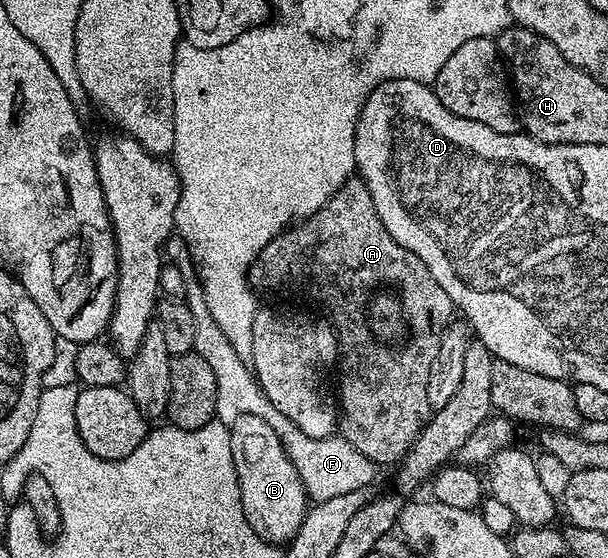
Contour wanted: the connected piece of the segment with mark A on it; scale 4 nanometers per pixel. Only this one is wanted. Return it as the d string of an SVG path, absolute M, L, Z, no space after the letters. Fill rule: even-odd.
M360 178L348 180L314 216L286 228L261 251L261 255L257 257L257 263L251 269L251 280L254 285L262 284L265 288L290 288L293 292L306 292L311 299L318 300L319 303L326 304L329 307L327 316L333 325L333 329L337 332L337 342L341 355L339 360L341 381L337 384L337 392L335 388L335 396L339 401L340 435L355 450L359 451L360 454L365 454L376 465L396 465L407 451L411 400L415 399L416 396L418 398L424 397L425 387L429 384L429 376L433 372L433 365L437 363L437 355L441 349L441 336L454 319L455 309L451 298L447 298L447 290L443 290L443 286L439 286L439 282L435 282L431 270L427 270L427 266L423 266L423 262L419 262L419 258L415 258L415 254L411 254L411 250L399 246L399 242L395 242L395 238L391 238L391 234L387 234L387 226L383 226L383 222L375 210L375 202L371 202L371 190L367 190L367 186Z

